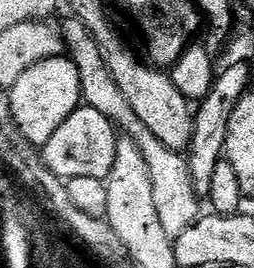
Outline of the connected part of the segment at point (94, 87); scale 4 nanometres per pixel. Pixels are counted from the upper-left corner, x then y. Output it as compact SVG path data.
M68 16L64 22L59 23L60 34L63 36L67 55L79 70L80 89L85 105L94 108L107 119L127 138L138 144L139 151L149 165L151 188L154 195L154 208L157 209L158 218L166 234L174 240L193 225L201 215L200 200L193 190L192 181L189 178L187 161L177 151L168 150L164 144L148 128L138 116L128 101L122 95L117 82L109 72L105 62L103 50L90 36L89 30L75 16Z

